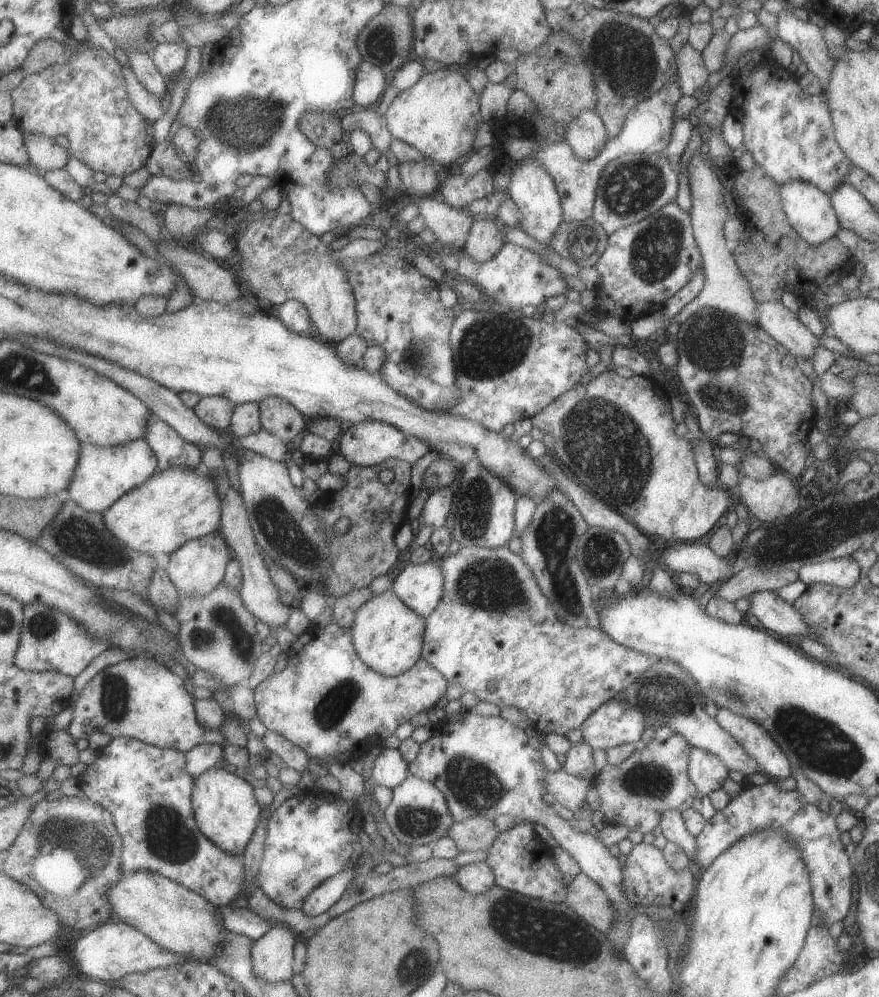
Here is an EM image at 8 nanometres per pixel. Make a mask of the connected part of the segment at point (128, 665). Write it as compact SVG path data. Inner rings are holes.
M141 656L123 660L97 673L80 692L73 710L74 717L67 731L75 739L89 739L98 730L112 739L138 739L157 747L178 749L185 754L206 743L228 745L221 732L200 724L196 700L189 694L185 680L163 663Z

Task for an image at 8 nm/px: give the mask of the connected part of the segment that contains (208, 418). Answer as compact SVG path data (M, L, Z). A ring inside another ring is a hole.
M214 395L203 397L194 410L203 423L217 431L230 432L235 409L236 405L230 399Z

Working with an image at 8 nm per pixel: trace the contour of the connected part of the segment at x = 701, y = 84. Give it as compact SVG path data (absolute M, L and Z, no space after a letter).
M686 44L677 52L675 60L682 95L691 97L695 92L701 91L703 99L709 92L707 89L709 72L703 64L701 53Z

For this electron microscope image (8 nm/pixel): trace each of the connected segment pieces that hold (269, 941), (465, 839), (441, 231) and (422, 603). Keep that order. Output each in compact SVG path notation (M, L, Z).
M277 925L253 944L253 968L261 980L292 981L295 975L295 944L301 939L289 926Z
M484 816L454 822L448 834L461 852L488 851L499 835L499 828L495 826L493 819Z
M433 197L415 198L415 205L419 217L423 217L426 227L434 233L441 248L457 246L464 251L476 215L463 208L450 207L446 202L437 202Z
M409 562L390 588L409 608L427 620L442 602L445 583L444 572L435 562Z

